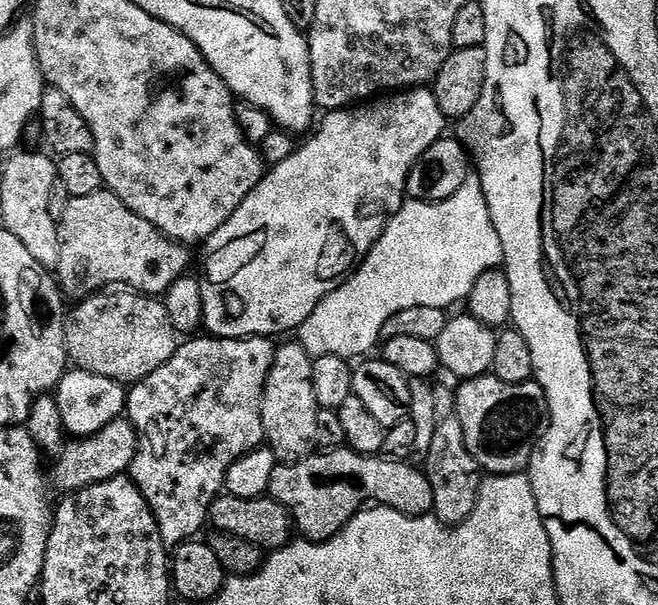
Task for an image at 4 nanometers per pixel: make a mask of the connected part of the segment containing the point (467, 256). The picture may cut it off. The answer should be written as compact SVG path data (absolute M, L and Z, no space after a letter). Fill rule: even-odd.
M470 174L466 178L466 182L462 186L462 190L458 190L458 194L454 194L454 198L446 198L446 202L438 202L437 204L423 204L417 200L408 200L404 203L395 216L389 219L388 224L384 227L384 232L378 238L378 242L368 251L368 255L360 261L355 272L347 277L343 282L336 285L334 291L329 292L325 296L324 301L314 310L314 314L310 314L310 318L306 318L306 322L300 325L298 329L298 343L305 348L307 352L313 356L337 356L349 362L355 361L357 358L364 358L369 355L368 352L372 347L379 345L382 340L382 333L386 322L390 322L390 318L394 318L394 314L398 314L402 310L414 310L414 306L434 306L435 308L451 309L451 304L467 301L468 296L474 290L474 282L478 282L478 278L482 278L484 272L489 272L495 268L500 268L504 262L504 251L502 250L502 242L498 238L498 230L494 230L494 222L490 218L490 210L486 206L486 194L482 194L482 186L480 185L480 177L476 174Z

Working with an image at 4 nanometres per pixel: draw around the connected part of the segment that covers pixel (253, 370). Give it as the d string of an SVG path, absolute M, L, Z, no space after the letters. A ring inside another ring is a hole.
M207 334L197 335L195 338L179 345L176 353L154 374L142 378L137 384L131 385L126 392L126 419L132 423L136 431L136 453L130 469L130 478L138 486L138 490L146 498L154 518L158 522L160 536L164 539L165 545L175 546L183 544L201 535L204 524L209 523L208 511L210 506L216 501L217 496L224 492L224 479L226 470L238 458L242 458L247 452L253 452L255 448L261 447L265 443L264 427L262 426L262 402L264 401L264 387L266 378L270 374L270 366L274 362L274 354L277 345L267 336L248 336L244 340L221 340L219 336L209 336Z

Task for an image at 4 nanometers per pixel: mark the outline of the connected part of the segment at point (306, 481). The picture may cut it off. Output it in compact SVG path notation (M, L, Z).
M345 446L331 450L320 450L303 460L277 463L270 477L268 495L277 500L292 516L295 531L303 539L313 542L333 540L337 534L356 517L369 502L376 506L393 508L407 516L427 516L434 506L434 490L427 475L411 463L379 456L363 456Z

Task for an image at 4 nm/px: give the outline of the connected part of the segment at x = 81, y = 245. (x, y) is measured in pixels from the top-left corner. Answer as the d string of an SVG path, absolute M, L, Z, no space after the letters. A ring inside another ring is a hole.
M107 190L86 194L86 198L71 198L62 218L58 222L58 266L54 269L58 287L65 297L79 302L85 296L99 293L107 284L120 284L125 289L146 296L163 297L168 287L181 280L189 271L192 256L187 247L176 240L170 240L146 218L134 214L118 197Z

